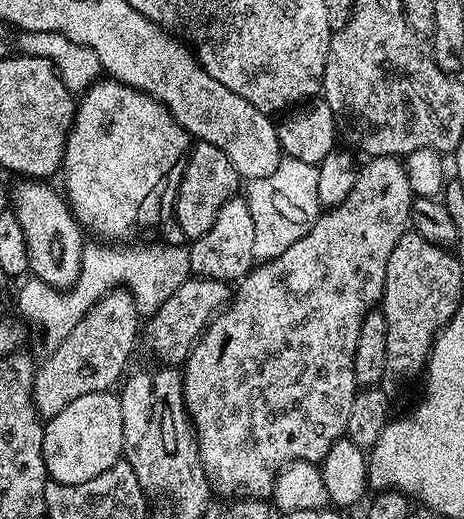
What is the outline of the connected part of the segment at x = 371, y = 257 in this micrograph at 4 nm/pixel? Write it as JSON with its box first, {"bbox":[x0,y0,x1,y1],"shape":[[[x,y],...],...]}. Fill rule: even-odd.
{"bbox":[181,155,413,499],"shape":[[[381,155],[378,157],[371,157],[366,160],[367,164],[358,168],[358,175],[356,177],[356,184],[350,190],[349,195],[345,197],[343,203],[332,206],[330,209],[324,210],[320,214],[319,220],[311,227],[309,233],[305,233],[305,237],[301,237],[301,241],[297,241],[293,245],[289,245],[289,249],[285,249],[285,253],[281,253],[277,257],[260,262],[258,265],[251,268],[248,275],[238,280],[237,286],[233,291],[233,298],[229,306],[218,312],[215,318],[211,320],[207,330],[203,332],[203,336],[196,343],[195,347],[188,355],[186,363],[182,364],[181,374],[183,376],[183,404],[187,406],[187,415],[191,419],[191,425],[195,429],[195,439],[199,442],[199,456],[203,462],[203,468],[207,474],[207,482],[211,484],[211,490],[215,495],[231,495],[227,497],[246,497],[249,499],[262,499],[270,496],[272,489],[275,488],[275,479],[279,472],[289,463],[294,463],[297,459],[303,459],[307,463],[318,464],[331,450],[334,443],[339,439],[344,438],[347,434],[347,426],[349,425],[349,412],[353,409],[353,401],[357,394],[357,384],[355,381],[355,374],[353,373],[353,353],[357,349],[357,337],[361,333],[361,321],[365,321],[365,317],[372,311],[372,309],[382,300],[383,286],[385,285],[385,269],[389,265],[389,253],[393,253],[393,245],[397,245],[397,241],[401,241],[403,235],[408,234],[409,224],[411,221],[411,201],[413,192],[409,185],[409,177],[407,176],[406,166],[396,156]]]}

